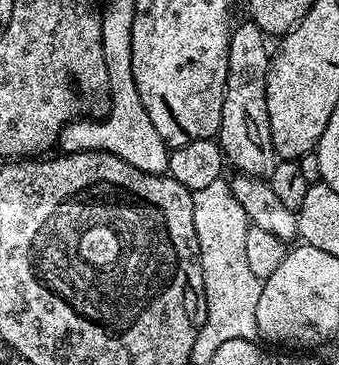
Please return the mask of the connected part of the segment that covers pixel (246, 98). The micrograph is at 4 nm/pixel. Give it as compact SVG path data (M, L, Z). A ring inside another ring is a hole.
M251 20L232 27L229 36L227 88L223 92L223 120L219 131L221 151L234 171L268 179L279 161L275 144L271 144L271 120L267 120L267 76L271 49L267 36Z

